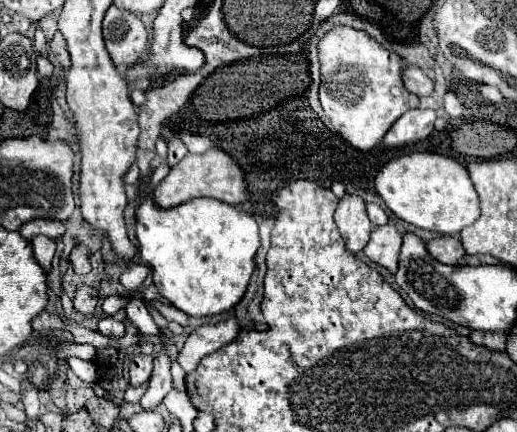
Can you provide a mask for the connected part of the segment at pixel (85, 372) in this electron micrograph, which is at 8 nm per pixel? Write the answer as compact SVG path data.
M69 358L67 364L75 372L75 376L79 376L81 380L85 380L89 384L93 384L97 380L97 372L95 372L95 364L93 362L79 360L79 358Z

